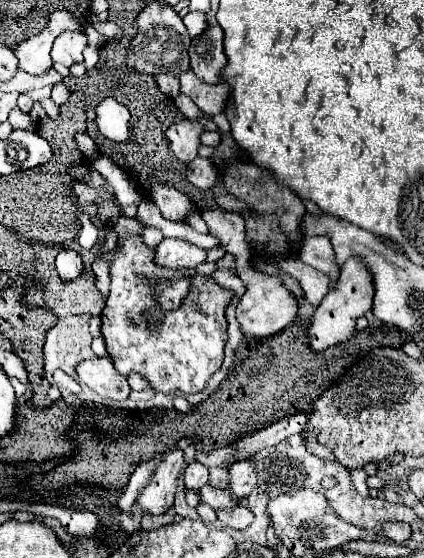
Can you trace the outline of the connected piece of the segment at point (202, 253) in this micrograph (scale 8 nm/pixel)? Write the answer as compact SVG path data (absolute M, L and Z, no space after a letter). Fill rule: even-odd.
M162 239L162 243L156 247L156 263L164 267L194 269L204 261L206 261L206 249L196 247L184 239Z

